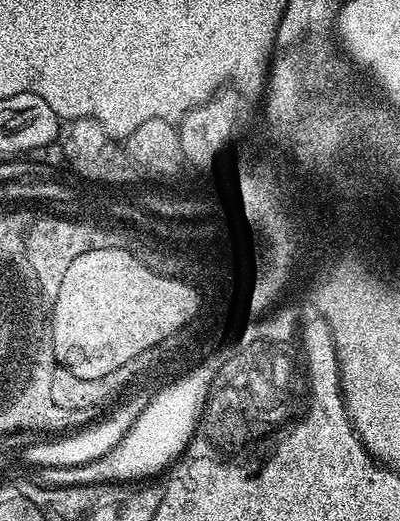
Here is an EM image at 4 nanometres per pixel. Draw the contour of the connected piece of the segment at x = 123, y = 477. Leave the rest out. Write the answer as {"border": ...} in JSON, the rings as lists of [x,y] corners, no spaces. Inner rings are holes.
{"border":[[[175,385],[174,389],[159,395],[159,398],[152,402],[149,408],[145,408],[133,421],[120,442],[99,459],[73,467],[46,467],[46,485],[69,486],[97,484],[98,482],[135,484],[140,480],[154,479],[151,478],[154,474],[161,473],[162,475],[190,444],[206,400],[207,398],[199,398],[191,402],[189,394],[185,394],[183,388]],[[185,402],[187,404],[191,402],[191,410],[185,410]]]}

